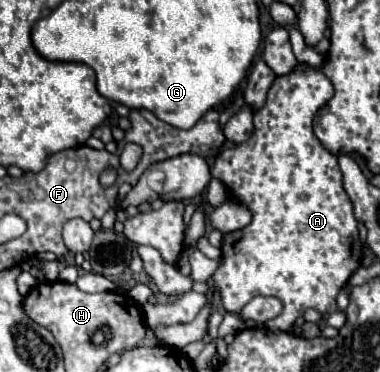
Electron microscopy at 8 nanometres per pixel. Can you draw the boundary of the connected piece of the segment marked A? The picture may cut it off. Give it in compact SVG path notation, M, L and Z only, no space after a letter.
M296 66L292 74L278 76L268 90L268 100L254 112L252 136L236 148L226 148L214 162L212 176L228 186L230 194L252 212L252 222L222 238L222 260L212 280L220 292L226 312L240 312L254 296L274 296L282 300L282 314L268 324L274 332L288 332L298 316L308 308L320 314L336 312L336 296L348 278L360 268L364 246L358 236L354 206L342 188L342 172L336 156L328 152L312 132L316 112L332 98L334 88L320 70Z

